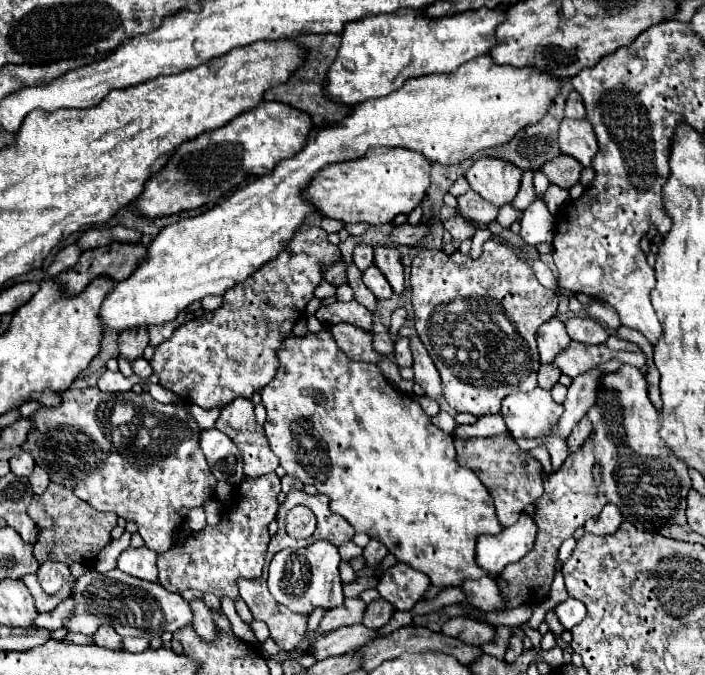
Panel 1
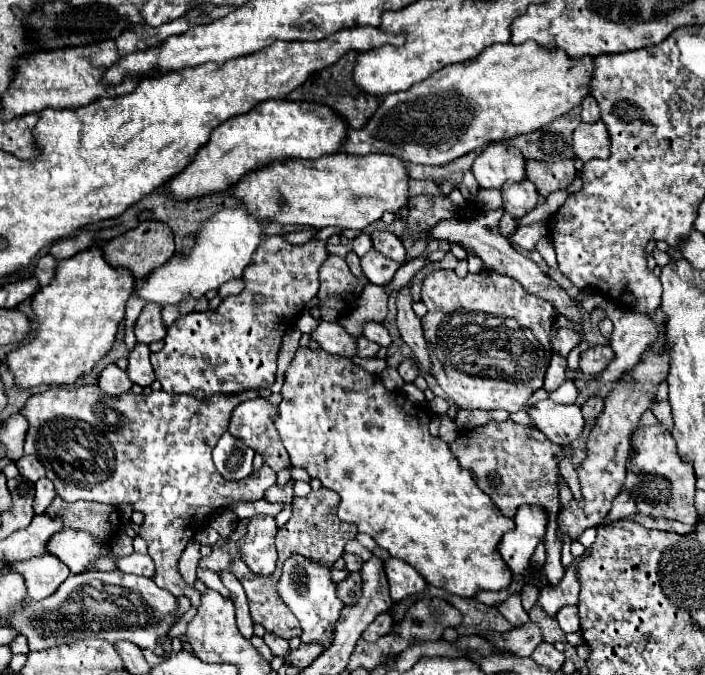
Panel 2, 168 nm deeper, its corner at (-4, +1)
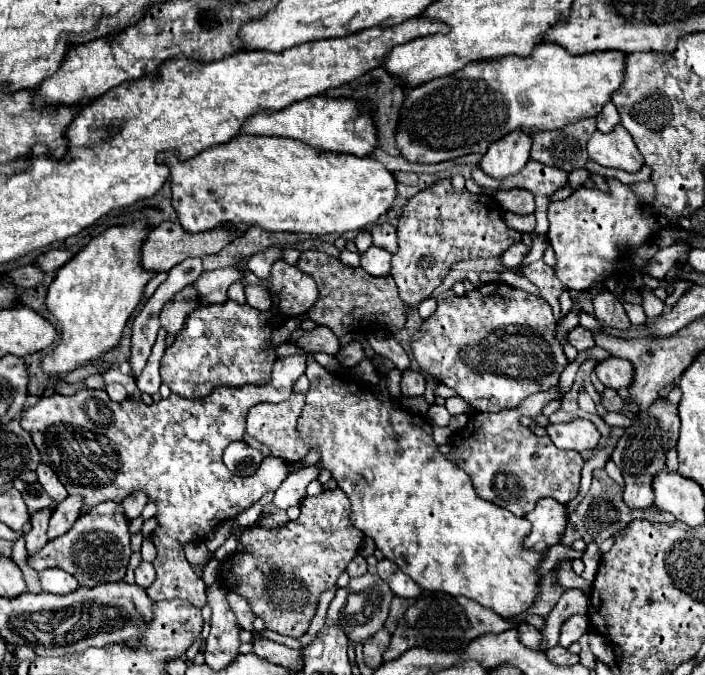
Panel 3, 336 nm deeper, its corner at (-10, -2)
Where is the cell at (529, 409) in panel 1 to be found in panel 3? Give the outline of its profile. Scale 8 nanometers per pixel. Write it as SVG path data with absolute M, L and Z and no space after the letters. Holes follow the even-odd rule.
M575 418L571 422L549 424L547 434L555 446L563 450L575 450L575 452L593 450L599 442L599 430L587 418Z

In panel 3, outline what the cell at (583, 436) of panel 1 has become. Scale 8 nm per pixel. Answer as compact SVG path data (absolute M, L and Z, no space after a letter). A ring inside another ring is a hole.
M605 388L605 392L601 394L601 398L603 398L603 406L605 406L607 412L619 412L621 406L623 406L621 396L615 390L611 390L611 388Z

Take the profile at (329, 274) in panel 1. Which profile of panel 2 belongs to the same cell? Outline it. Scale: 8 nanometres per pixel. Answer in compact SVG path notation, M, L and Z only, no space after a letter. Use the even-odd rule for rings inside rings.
M329 255L323 261L319 269L319 279L321 287L317 297L319 297L321 319L331 323L347 315L355 307L355 301L359 299L363 287L369 283L365 275L355 277L345 265L345 261L335 255Z

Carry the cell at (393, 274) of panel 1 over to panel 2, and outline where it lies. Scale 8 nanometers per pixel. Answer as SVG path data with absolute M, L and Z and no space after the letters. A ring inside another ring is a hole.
M375 229L373 235L371 235L371 241L373 241L373 247L377 251L381 251L387 257L391 257L393 261L399 261L399 263L405 261L405 247L391 231Z

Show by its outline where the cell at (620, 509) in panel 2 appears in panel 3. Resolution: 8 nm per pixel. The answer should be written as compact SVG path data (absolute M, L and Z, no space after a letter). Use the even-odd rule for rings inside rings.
M665 398L655 402L649 410L641 410L633 416L633 424L625 430L625 436L619 438L615 450L613 450L613 462L617 464L619 470L623 470L625 478L625 490L623 490L623 500L629 508L641 510L649 508L653 504L651 496L651 480L659 468L665 466L665 454L671 446L677 444L677 434L679 434L679 416L677 408L669 404Z

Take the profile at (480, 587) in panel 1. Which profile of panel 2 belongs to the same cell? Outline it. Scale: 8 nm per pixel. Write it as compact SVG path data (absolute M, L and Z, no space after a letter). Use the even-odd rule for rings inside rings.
M513 595L509 597L505 603L499 605L499 611L503 613L503 617L513 625L513 627L521 627L529 621L529 615L523 611L521 607L521 597L519 595Z

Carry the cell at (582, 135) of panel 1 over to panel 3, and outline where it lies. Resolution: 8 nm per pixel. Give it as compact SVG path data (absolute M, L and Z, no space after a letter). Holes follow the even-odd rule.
M615 126L611 132L593 132L587 142L589 158L607 168L621 168L627 172L637 172L643 166L643 156L639 154L631 134L623 126Z

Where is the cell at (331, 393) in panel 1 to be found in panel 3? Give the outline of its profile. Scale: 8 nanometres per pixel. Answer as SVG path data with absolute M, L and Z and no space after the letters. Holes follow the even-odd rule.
M307 358L305 376L311 386L305 392L305 406L297 420L297 432L311 450L319 450L321 458L317 466L329 470L351 500L351 524L373 538L385 558L395 562L425 590L465 596L503 618L529 608L537 596L539 558L548 550L544 542L536 544L533 552L521 546L523 538L531 532L531 524L477 496L471 478L439 452L431 436L431 424L425 416L409 414L407 410L397 408L393 400L383 402L375 392L359 386L333 386L335 374L313 358Z

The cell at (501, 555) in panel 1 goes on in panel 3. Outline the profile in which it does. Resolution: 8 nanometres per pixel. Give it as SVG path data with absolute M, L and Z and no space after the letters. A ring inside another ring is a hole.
M541 498L525 518L531 522L533 528L531 534L523 540L523 548L533 548L539 542L545 542L547 548L557 544L567 524L565 506L551 498Z

